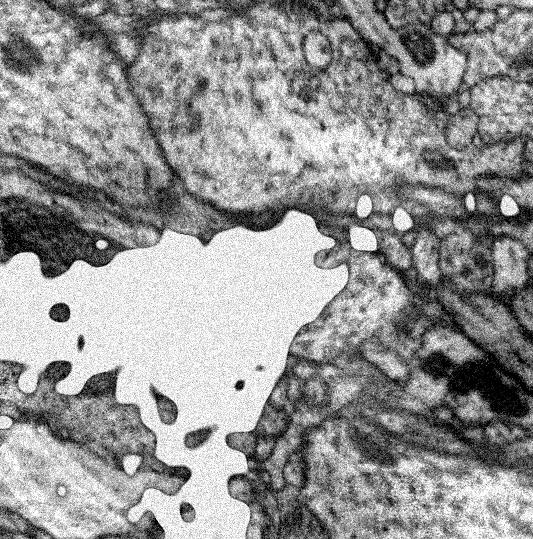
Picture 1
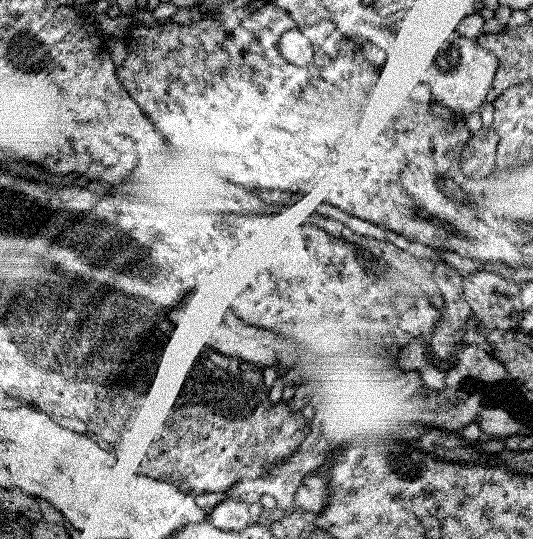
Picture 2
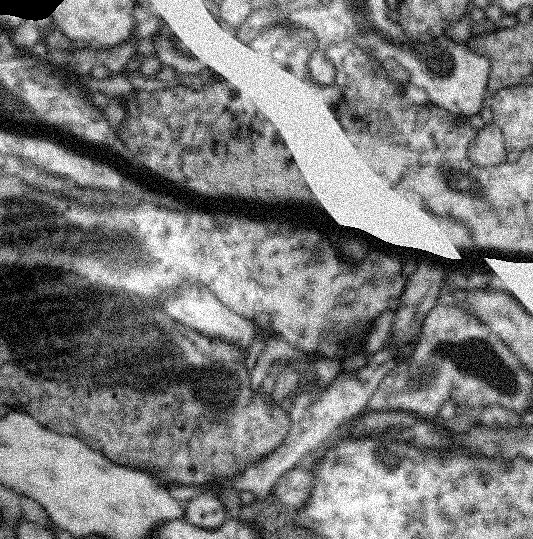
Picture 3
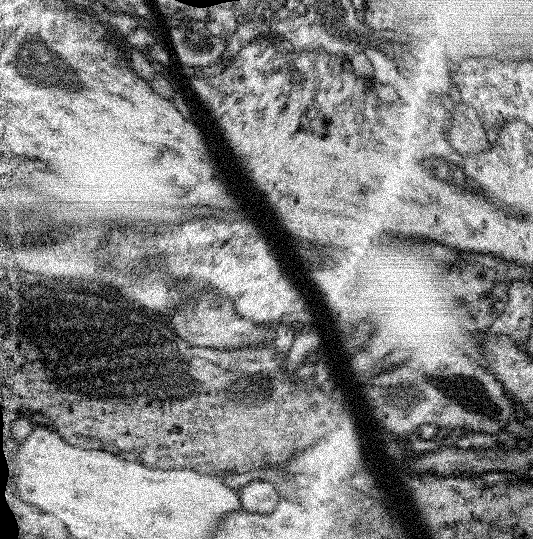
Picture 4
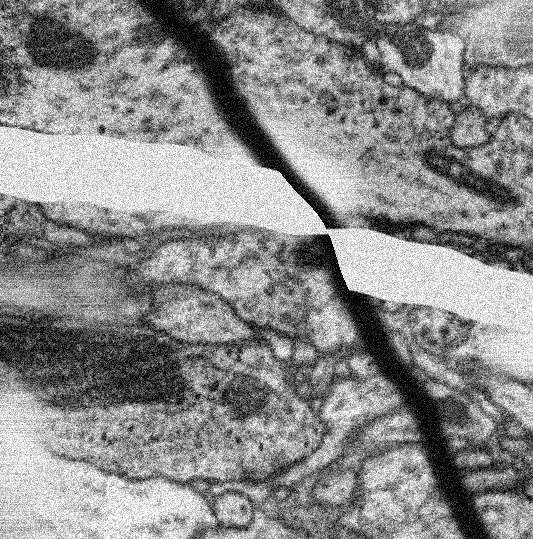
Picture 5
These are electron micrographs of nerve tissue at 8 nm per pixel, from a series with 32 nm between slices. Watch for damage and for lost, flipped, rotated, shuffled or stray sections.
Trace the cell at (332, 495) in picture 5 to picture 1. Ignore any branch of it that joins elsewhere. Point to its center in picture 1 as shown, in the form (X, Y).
(294, 474)

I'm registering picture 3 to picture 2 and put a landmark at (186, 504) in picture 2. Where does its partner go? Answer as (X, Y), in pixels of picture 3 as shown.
(159, 496)

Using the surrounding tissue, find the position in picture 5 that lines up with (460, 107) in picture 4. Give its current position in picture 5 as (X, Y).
(464, 107)

